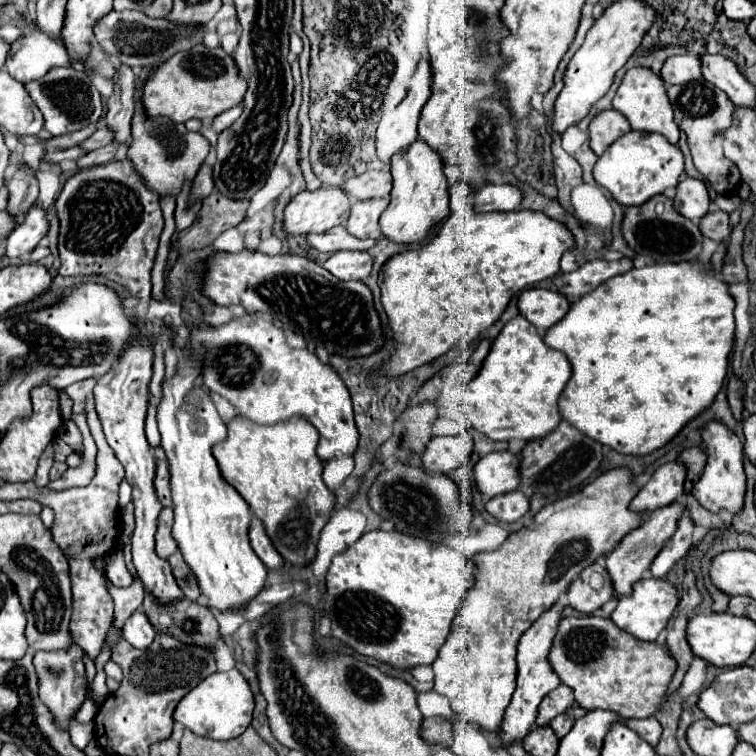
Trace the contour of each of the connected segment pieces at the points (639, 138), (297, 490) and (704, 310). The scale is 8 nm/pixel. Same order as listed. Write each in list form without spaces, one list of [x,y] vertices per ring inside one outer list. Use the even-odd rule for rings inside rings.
[[[629,131],[619,137],[597,161],[593,169],[593,177],[599,185],[603,185],[617,203],[631,207],[643,205],[647,199],[665,193],[669,187],[675,187],[679,175],[683,173],[683,153],[677,147],[671,147],[667,139],[659,133],[643,133]]]
[[[241,415],[227,423],[227,441],[215,447],[223,477],[243,495],[261,519],[279,555],[293,565],[309,565],[317,555],[321,529],[335,507],[335,495],[323,483],[323,463],[315,449],[317,431],[305,419],[289,419],[275,427],[247,423]]]
[[[691,261],[653,263],[653,265],[645,265],[641,269],[631,269],[631,271],[623,273],[623,275],[619,275],[619,277],[607,279],[595,291],[579,297],[577,301],[573,301],[571,311],[559,323],[555,323],[555,327],[547,329],[547,333],[543,337],[549,347],[563,351],[567,355],[567,359],[571,361],[571,367],[573,367],[573,377],[569,379],[567,387],[563,389],[563,393],[559,397],[559,409],[561,409],[563,419],[571,421],[571,425],[577,427],[587,437],[599,441],[601,445],[609,445],[611,449],[615,449],[615,451],[619,451],[623,455],[649,455],[655,449],[661,449],[689,421],[699,417],[713,403],[715,395],[719,393],[719,389],[723,385],[723,379],[727,375],[729,353],[731,353],[733,341],[735,341],[733,309],[735,309],[735,299],[727,291],[727,283],[715,279],[701,263],[691,263]]]

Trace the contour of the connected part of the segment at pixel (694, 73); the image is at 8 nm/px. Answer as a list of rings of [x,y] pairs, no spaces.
[[[675,55],[669,57],[661,69],[661,79],[665,83],[687,83],[701,77],[701,57],[699,55]]]

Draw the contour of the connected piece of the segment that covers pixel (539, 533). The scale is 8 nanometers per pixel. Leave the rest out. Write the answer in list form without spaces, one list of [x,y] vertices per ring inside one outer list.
[[[627,467],[609,469],[575,493],[547,503],[535,515],[531,527],[511,533],[495,551],[483,551],[471,557],[475,565],[475,587],[469,591],[463,609],[453,621],[449,639],[433,663],[435,691],[451,701],[453,711],[487,731],[499,731],[499,723],[515,691],[515,655],[519,637],[539,619],[541,613],[547,611],[547,607],[559,599],[559,595],[585,567],[595,563],[599,557],[609,555],[627,533],[641,525],[643,515],[629,511],[629,503],[637,491],[639,487],[635,485],[633,473]]]

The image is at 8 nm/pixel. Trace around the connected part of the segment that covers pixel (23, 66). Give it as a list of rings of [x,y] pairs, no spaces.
[[[29,31],[27,37],[11,45],[5,69],[19,83],[29,83],[45,77],[55,67],[71,67],[71,57],[63,45],[39,31]]]

